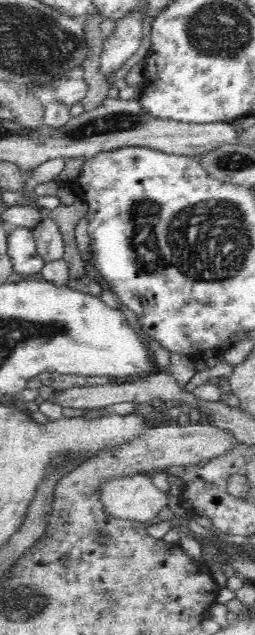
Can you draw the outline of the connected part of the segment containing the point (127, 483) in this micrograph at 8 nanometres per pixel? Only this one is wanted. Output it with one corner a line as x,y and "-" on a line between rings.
145,474
125,477
105,485
101,500
106,512
124,524
157,522
159,511
169,504
168,494

